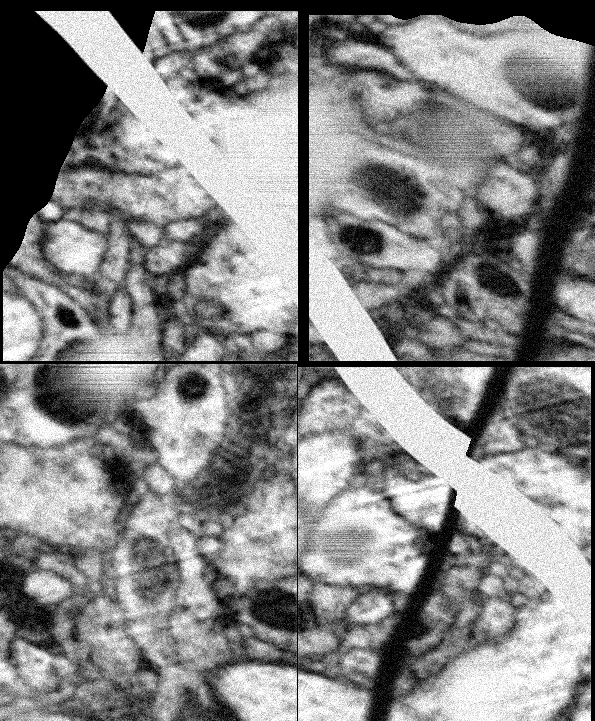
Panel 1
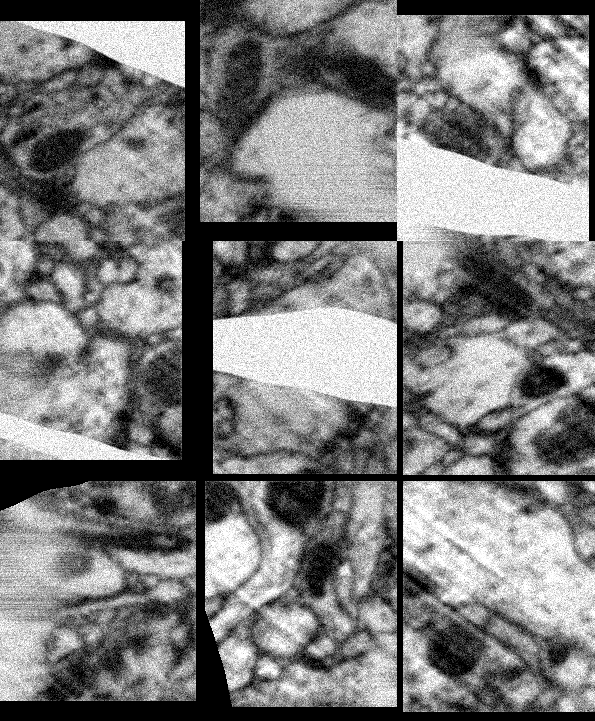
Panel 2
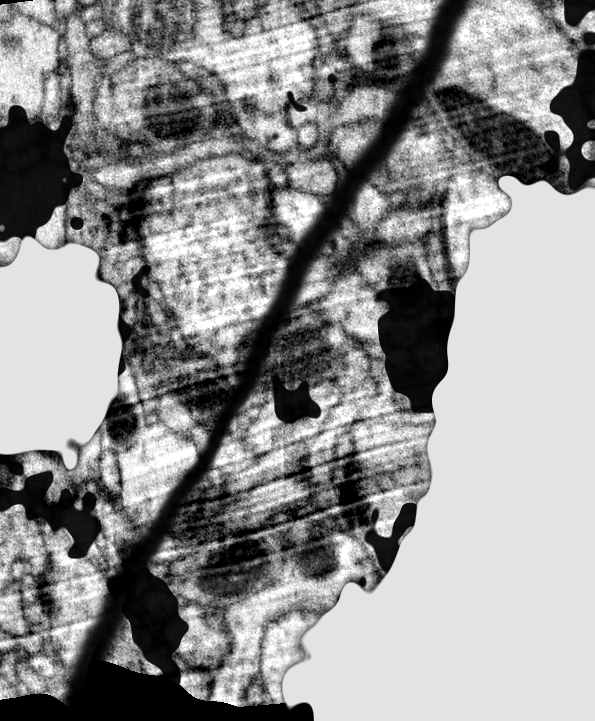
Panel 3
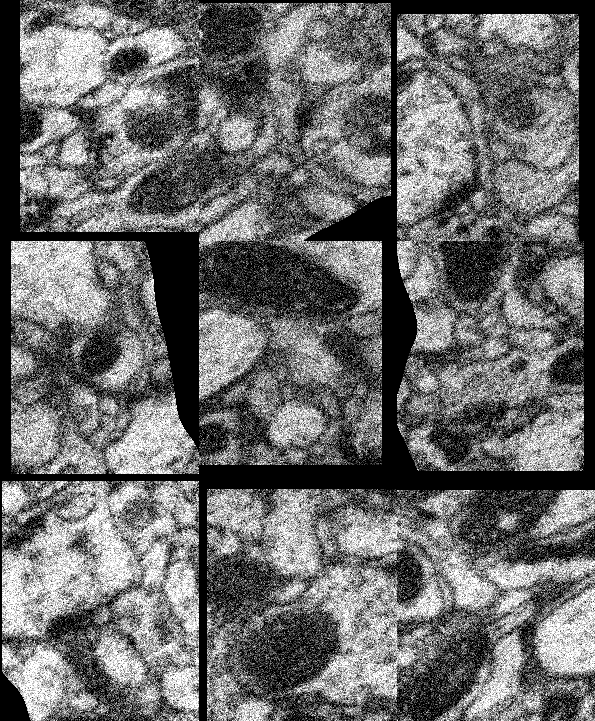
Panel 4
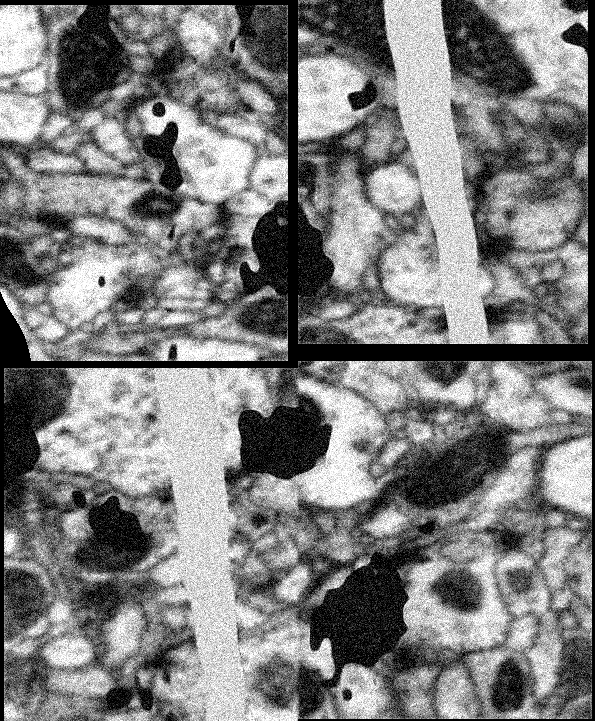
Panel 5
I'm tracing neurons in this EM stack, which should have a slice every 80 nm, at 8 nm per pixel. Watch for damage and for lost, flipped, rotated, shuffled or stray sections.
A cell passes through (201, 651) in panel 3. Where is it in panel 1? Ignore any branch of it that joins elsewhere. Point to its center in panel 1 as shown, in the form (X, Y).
(68, 246)

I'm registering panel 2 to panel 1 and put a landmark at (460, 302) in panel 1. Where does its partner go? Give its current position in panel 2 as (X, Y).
(22, 123)

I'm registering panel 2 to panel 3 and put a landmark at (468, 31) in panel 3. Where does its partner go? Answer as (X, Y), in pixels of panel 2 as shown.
(485, 543)

